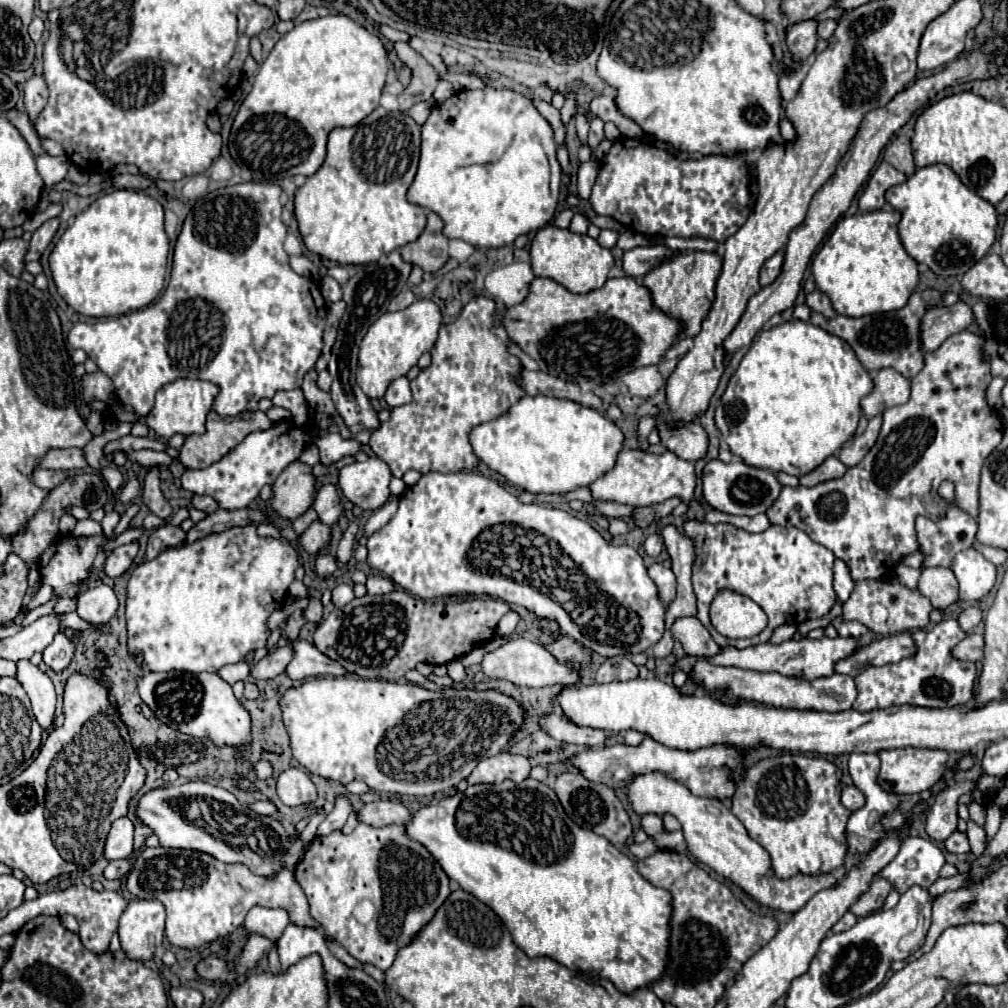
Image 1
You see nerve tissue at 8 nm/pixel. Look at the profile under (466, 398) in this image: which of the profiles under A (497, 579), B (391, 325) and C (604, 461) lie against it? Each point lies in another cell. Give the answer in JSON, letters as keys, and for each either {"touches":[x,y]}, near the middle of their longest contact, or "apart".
{"A":{"touches":[447,472]},"B":{"touches":[436,338]},"C":{"touches":[487,422]}}

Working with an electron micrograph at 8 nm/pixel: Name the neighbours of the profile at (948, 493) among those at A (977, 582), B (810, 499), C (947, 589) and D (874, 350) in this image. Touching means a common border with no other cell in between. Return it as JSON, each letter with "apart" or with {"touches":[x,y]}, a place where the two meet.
{"A":{"touches":[958,553]},"B":{"touches":[943,512]},"C":{"touches":[936,566]},"D":"apart"}

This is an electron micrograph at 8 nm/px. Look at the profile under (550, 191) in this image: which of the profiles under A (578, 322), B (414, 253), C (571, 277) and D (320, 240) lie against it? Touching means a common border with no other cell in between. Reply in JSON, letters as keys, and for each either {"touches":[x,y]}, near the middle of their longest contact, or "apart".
{"A":"apart","B":{"touches":[442,222]},"C":{"touches":[543,226]},"D":{"touches":[415,174]}}

